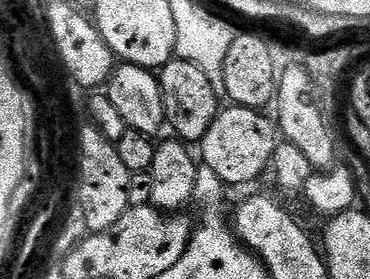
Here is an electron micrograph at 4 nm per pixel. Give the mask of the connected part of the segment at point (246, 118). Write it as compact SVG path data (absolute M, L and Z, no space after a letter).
M228 105L220 109L213 120L209 132L205 132L201 143L202 165L213 168L220 183L243 186L254 178L259 178L271 165L271 157L277 145L277 126L266 118L266 113L250 110L244 106Z

